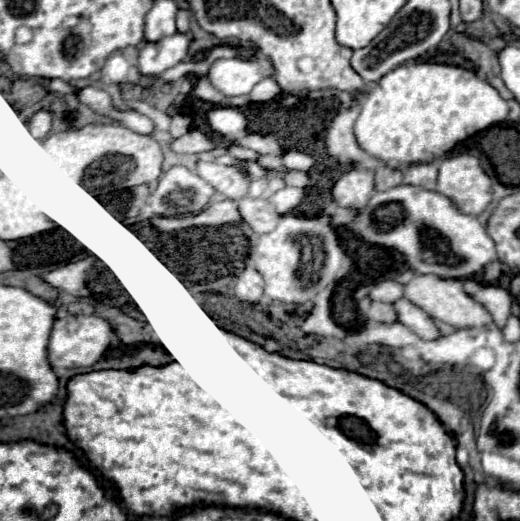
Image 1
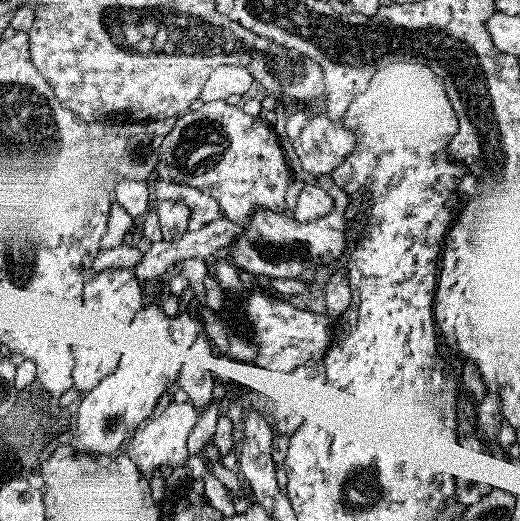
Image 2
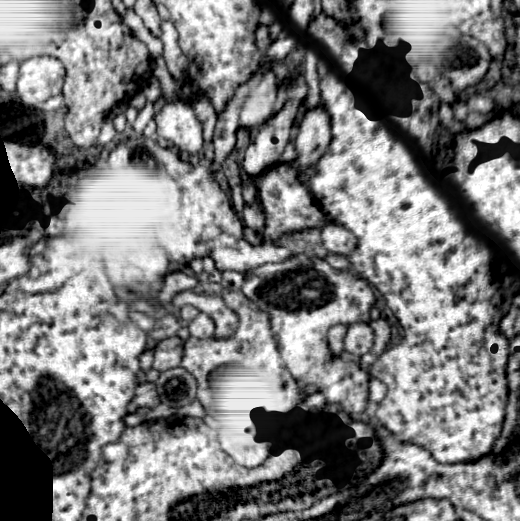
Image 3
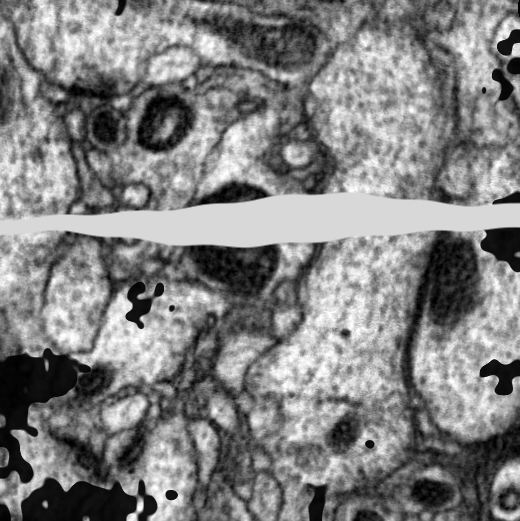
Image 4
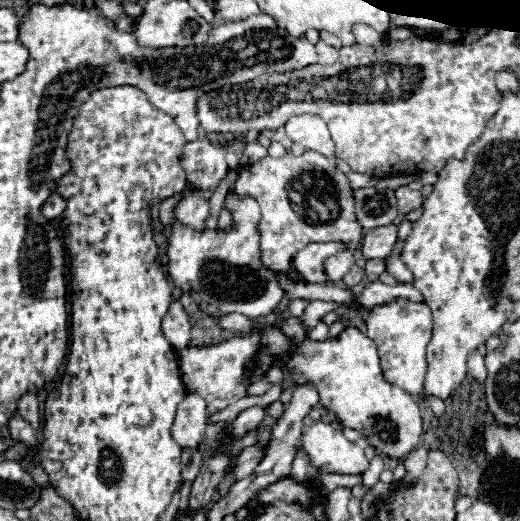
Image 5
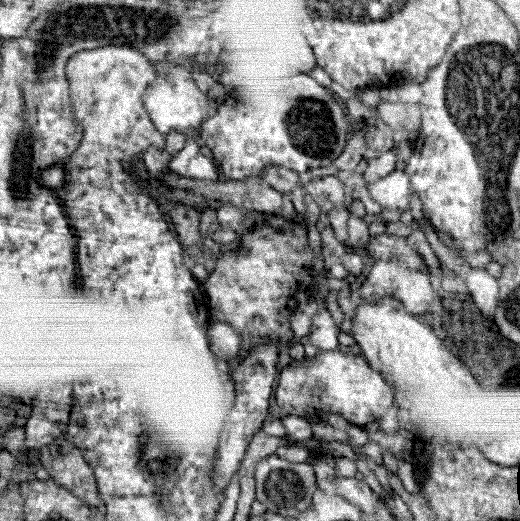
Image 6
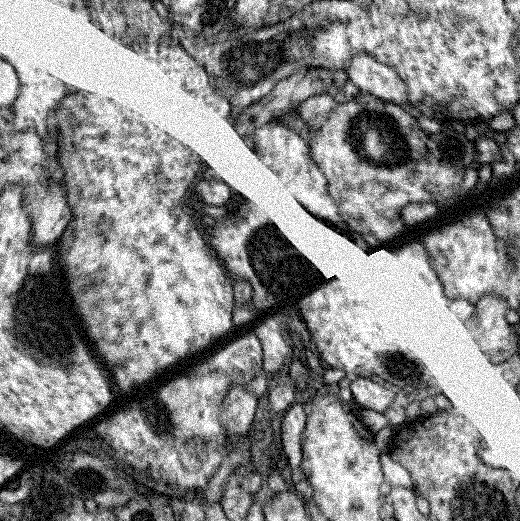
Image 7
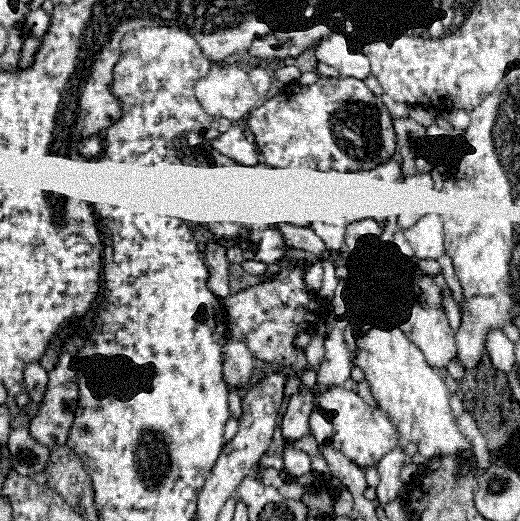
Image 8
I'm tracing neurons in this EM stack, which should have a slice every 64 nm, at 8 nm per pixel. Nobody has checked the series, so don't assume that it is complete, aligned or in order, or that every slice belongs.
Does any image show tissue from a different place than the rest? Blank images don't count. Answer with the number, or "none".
1

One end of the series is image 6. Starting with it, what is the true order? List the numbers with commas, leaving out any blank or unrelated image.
6, 8, 2, 5, 3, 4, 7

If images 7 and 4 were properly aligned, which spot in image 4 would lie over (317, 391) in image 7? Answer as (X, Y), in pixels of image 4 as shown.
(183, 407)

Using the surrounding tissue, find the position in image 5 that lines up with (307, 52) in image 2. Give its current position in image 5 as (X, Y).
(227, 85)

